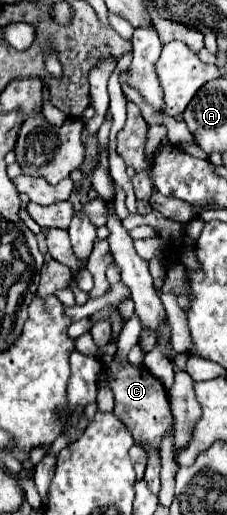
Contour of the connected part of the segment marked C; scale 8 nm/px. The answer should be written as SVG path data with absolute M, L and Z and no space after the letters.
M113 361L109 367L109 381L111 389L115 393L115 413L121 417L125 427L131 431L135 443L141 443L143 449L147 451L147 471L145 471L145 481L153 493L159 493L159 471L161 471L161 457L159 457L159 445L161 439L165 437L165 431L169 431L173 419L171 419L171 409L169 409L169 397L165 387L161 385L159 379L155 379L145 367L117 367L117 361Z

